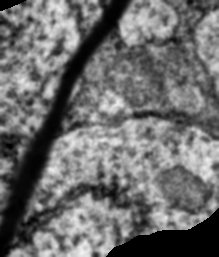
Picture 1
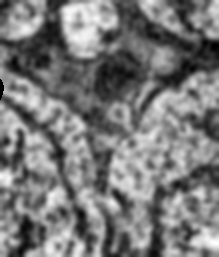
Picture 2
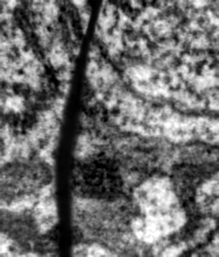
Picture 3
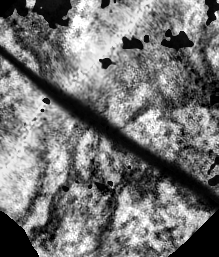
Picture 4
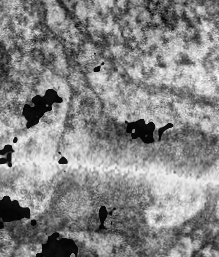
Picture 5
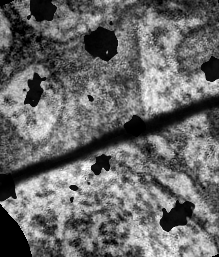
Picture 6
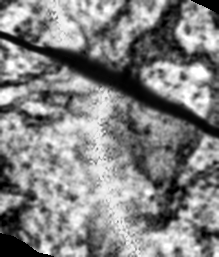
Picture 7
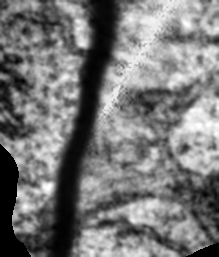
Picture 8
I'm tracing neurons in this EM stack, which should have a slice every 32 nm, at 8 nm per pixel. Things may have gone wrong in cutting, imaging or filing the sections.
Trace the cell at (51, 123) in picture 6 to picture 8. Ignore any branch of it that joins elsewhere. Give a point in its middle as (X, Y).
(211, 139)

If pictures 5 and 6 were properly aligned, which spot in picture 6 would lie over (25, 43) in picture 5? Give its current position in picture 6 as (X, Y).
(198, 148)

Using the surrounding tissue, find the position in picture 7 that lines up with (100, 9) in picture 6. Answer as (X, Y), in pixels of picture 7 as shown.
(195, 180)

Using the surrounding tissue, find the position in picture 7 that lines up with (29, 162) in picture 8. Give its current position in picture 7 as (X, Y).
(50, 220)

